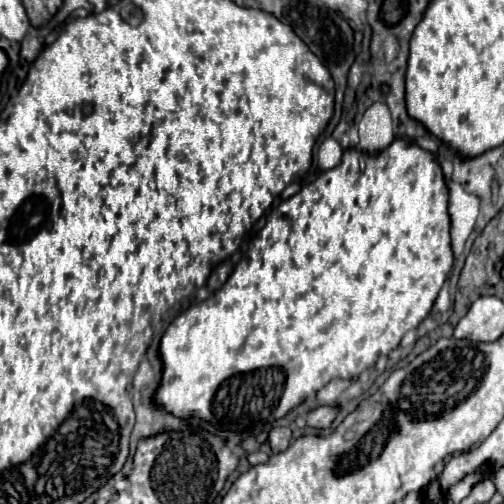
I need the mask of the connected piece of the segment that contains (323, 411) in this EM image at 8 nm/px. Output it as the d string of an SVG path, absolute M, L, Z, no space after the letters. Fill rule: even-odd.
M322 406L322 408L312 410L312 412L306 416L306 422L308 422L310 428L326 430L326 428L330 428L330 424L334 422L334 418L336 418L336 410L334 410L334 408L328 408L328 406Z

